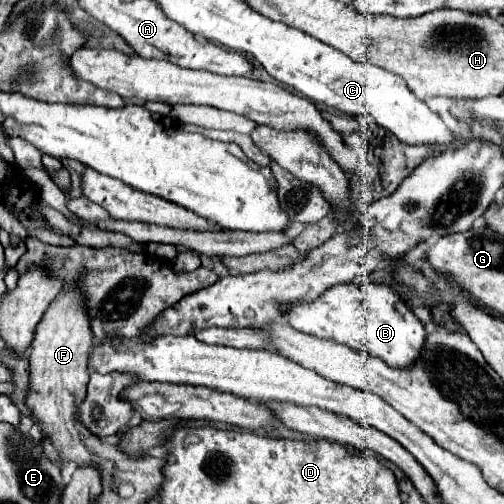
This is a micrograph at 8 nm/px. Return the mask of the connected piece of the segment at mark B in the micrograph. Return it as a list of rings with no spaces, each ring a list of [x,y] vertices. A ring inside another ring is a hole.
[[[370,280],[362,284],[336,284],[322,292],[318,300],[300,302],[288,308],[284,316],[288,324],[300,332],[334,340],[352,350],[370,352],[392,368],[406,368],[408,364],[414,364],[426,338],[422,322],[406,306],[402,296],[390,286],[374,284]]]

